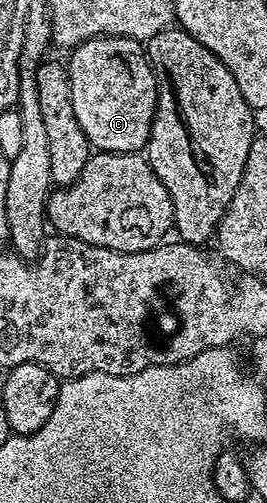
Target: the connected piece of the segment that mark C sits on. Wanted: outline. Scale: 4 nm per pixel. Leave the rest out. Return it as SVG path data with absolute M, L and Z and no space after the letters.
M89 38L80 46L72 47L70 58L67 58L67 69L69 71L69 83L71 84L71 104L75 108L75 120L79 120L79 128L87 136L90 147L94 151L115 152L116 154L135 154L144 151L149 142L149 133L153 127L153 117L155 116L157 106L157 75L153 72L153 64L149 60L146 47L133 38Z

